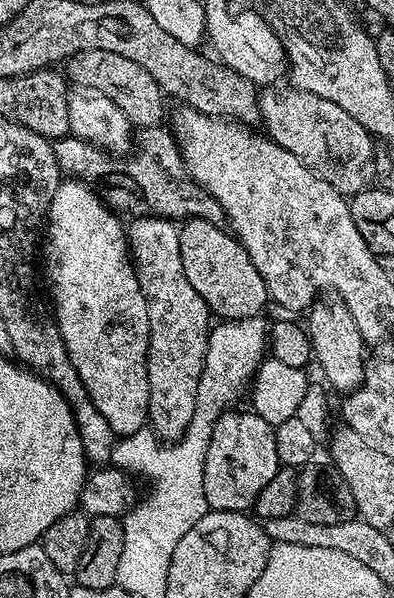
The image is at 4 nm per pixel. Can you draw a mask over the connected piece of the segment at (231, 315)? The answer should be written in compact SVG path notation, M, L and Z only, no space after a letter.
M192 218L181 223L180 256L184 260L184 276L196 292L210 305L222 320L257 318L268 302L268 287L256 264L248 256L233 233L221 230L217 221L208 218Z

